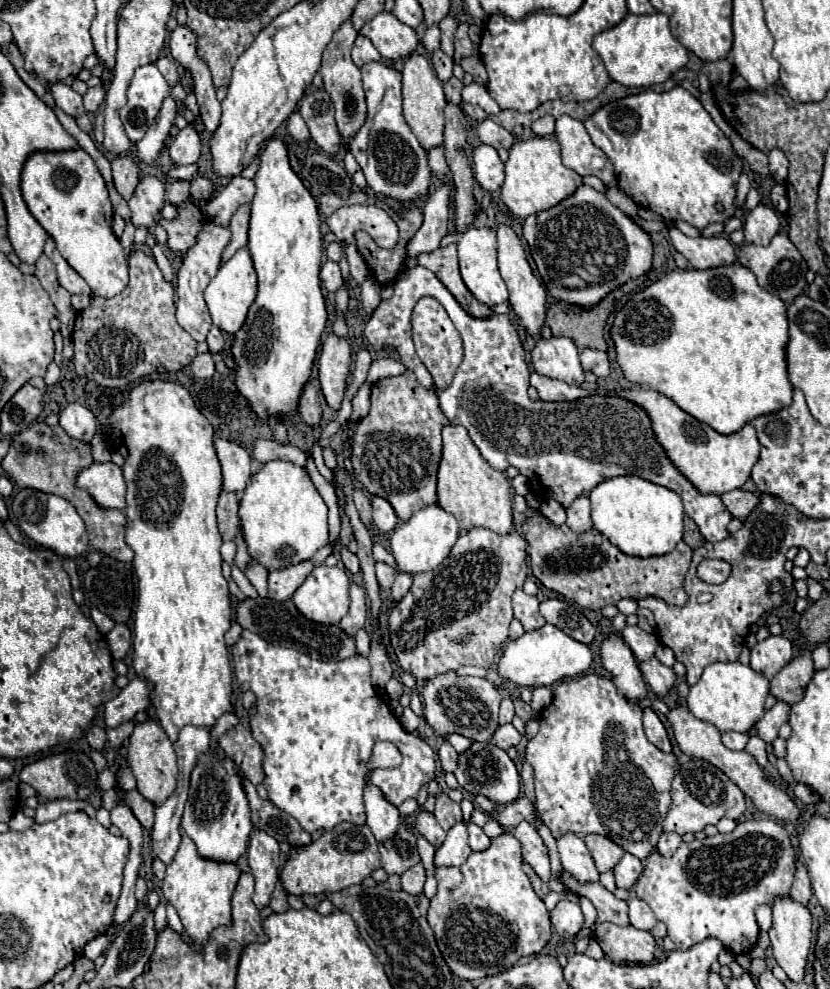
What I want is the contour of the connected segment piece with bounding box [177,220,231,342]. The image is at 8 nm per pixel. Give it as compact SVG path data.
M205 220L201 226L201 232L197 234L195 244L187 250L183 256L183 264L177 272L177 322L197 340L205 342L205 336L211 328L211 316L207 310L207 304L203 300L203 292L209 286L211 278L217 274L221 266L221 252L227 246L231 238L231 230L213 224L211 220Z

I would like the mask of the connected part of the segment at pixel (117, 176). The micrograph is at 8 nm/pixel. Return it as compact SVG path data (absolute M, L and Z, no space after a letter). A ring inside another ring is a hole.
M117 156L111 160L111 170L113 170L113 184L115 190L129 200L137 188L139 182L139 168L137 162L131 156Z

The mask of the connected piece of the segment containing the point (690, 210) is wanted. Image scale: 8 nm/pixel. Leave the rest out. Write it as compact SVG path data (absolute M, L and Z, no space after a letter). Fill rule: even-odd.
M681 86L669 92L641 92L599 108L585 122L585 128L615 166L619 188L631 196L641 208L649 208L667 220L685 220L695 228L705 228L713 222L725 222L735 214L735 186L743 172L743 158L733 150L729 138L719 130L701 102ZM715 204L723 204L725 212L717 212Z

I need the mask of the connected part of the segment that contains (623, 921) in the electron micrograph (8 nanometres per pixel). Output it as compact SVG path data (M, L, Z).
M565 870L561 872L563 882L577 892L579 896L587 896L593 906L597 908L597 922L593 924L593 932L597 928L597 924L601 922L613 922L619 926L629 926L629 916L627 916L627 902L615 898L615 894L611 894L609 890L605 890L601 884L579 884L571 874L567 874Z

